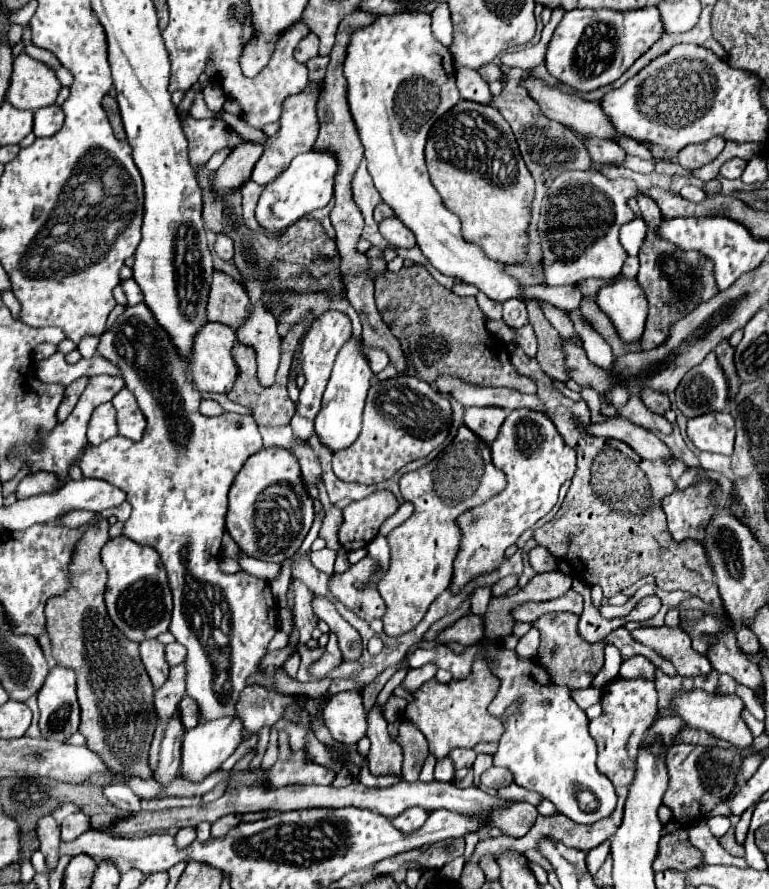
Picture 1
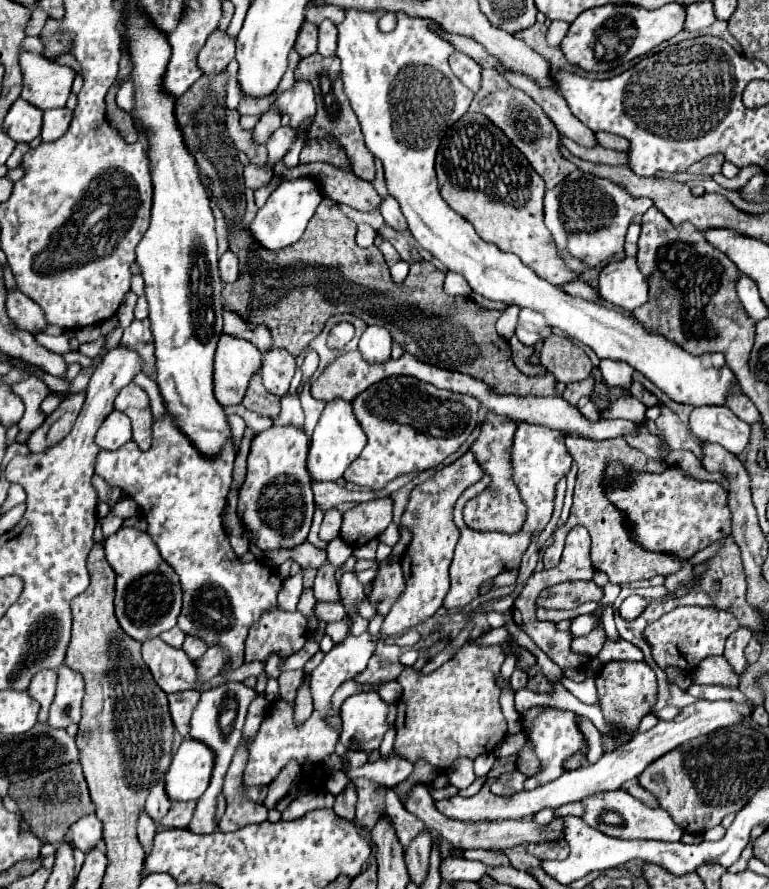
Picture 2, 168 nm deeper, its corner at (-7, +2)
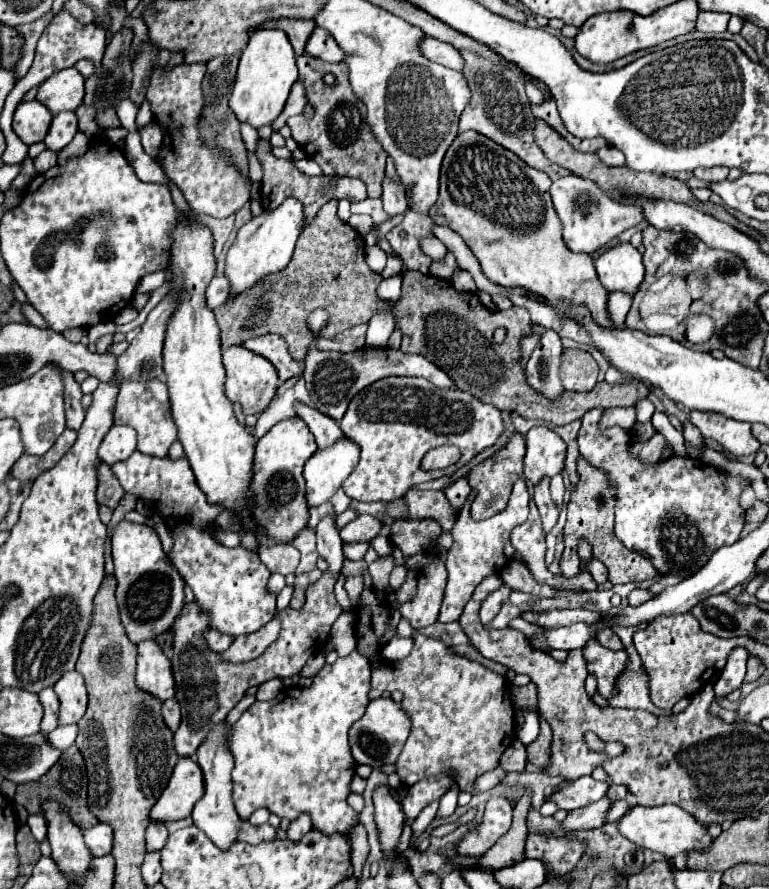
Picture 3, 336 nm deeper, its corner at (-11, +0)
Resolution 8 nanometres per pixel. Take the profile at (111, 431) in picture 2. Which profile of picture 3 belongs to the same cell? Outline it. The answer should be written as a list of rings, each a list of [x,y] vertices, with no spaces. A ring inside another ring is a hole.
[[[112,426],[110,432],[104,436],[98,456],[106,464],[120,462],[128,458],[136,450],[136,430],[132,426]]]

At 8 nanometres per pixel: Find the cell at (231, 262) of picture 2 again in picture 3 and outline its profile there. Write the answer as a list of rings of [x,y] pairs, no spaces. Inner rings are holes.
[[[216,274],[206,290],[206,300],[210,308],[216,308],[218,304],[224,304],[230,294],[230,282],[224,274]]]

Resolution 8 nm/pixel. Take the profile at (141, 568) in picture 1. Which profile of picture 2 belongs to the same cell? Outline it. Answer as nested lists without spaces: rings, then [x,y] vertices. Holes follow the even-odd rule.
[[[122,526],[116,534],[106,538],[104,550],[108,564],[116,572],[114,606],[122,630],[130,638],[144,642],[174,628],[182,608],[182,588],[176,572],[162,560],[152,538],[142,530]]]

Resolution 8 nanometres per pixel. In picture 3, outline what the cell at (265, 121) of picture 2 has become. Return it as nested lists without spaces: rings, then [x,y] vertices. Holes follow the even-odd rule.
[[[298,80],[298,82],[292,86],[292,90],[290,90],[290,96],[288,96],[288,102],[286,102],[286,106],[284,106],[282,114],[280,114],[280,116],[278,116],[278,118],[272,122],[272,128],[274,128],[274,130],[280,130],[280,128],[286,124],[286,120],[288,120],[290,116],[302,114],[304,106],[306,106],[306,98],[304,98],[304,86],[302,86],[302,82]]]

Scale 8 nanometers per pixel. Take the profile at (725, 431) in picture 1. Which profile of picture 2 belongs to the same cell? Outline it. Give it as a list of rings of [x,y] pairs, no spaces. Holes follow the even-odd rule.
[[[700,406],[690,414],[690,430],[702,442],[724,446],[732,454],[740,454],[750,440],[750,426],[734,416],[728,406]]]

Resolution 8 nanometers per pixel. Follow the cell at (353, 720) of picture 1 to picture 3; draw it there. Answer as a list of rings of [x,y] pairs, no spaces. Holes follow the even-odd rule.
[[[392,698],[370,700],[366,714],[350,728],[352,756],[358,764],[368,764],[372,768],[378,768],[382,764],[394,764],[408,734],[410,734],[410,722],[400,704],[392,702]]]

